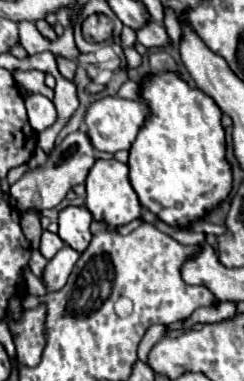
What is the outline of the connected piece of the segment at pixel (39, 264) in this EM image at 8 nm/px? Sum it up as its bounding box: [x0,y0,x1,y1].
[29,249,47,278]

